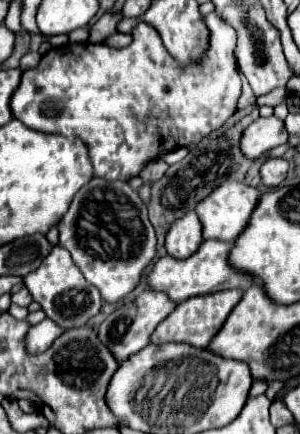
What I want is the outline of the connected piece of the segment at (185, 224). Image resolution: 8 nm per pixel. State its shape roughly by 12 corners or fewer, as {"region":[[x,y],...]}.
{"region":[[195,211],[171,225],[167,253],[191,257],[203,243]]}

